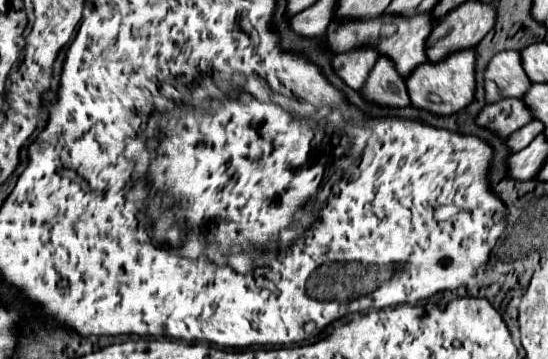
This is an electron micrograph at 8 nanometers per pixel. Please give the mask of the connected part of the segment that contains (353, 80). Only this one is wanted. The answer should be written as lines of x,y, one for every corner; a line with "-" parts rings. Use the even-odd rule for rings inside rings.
354,49
350,53
334,55
332,69
350,89
358,91
364,85
364,79
368,77
376,59
378,53
374,49

